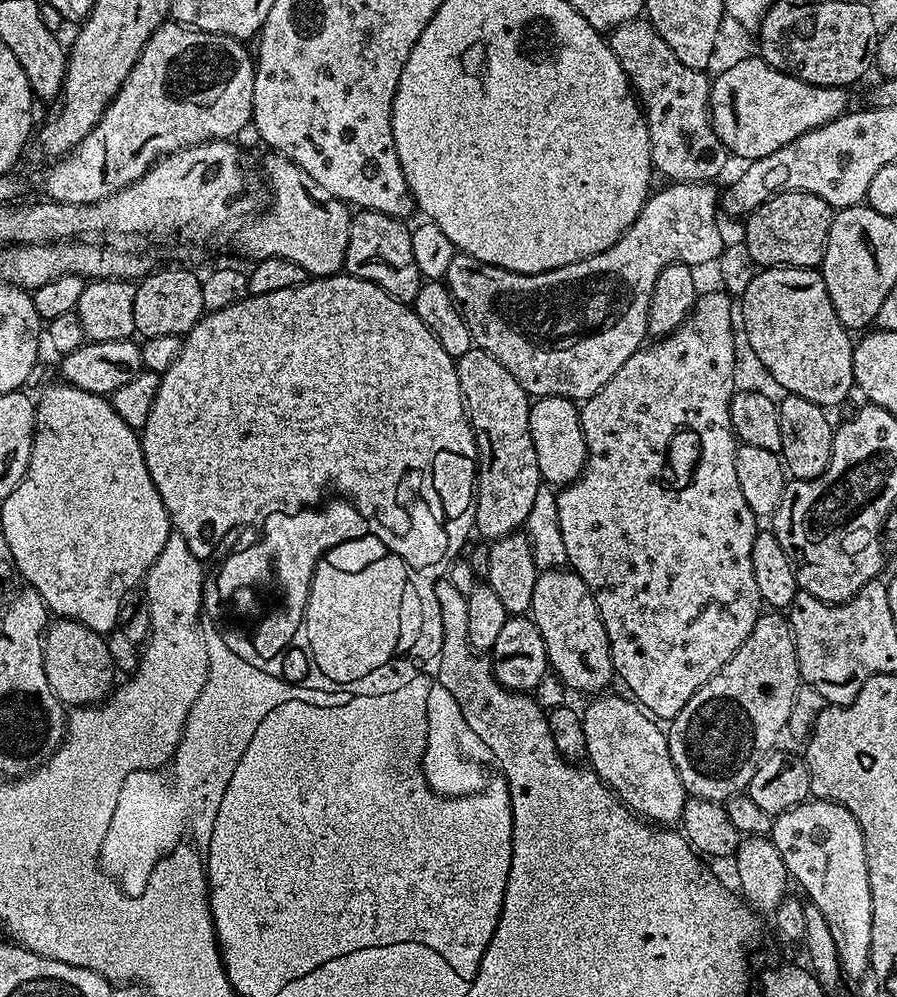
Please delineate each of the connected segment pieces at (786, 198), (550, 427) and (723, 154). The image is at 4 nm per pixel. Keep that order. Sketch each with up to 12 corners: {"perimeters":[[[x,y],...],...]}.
{"perimeters":[[[777,192],[743,221],[764,268],[824,262],[834,209]],[[557,396],[529,407],[543,483],[573,484],[588,460],[580,409]],[[647,18],[607,41],[648,123],[653,169],[715,181],[709,73],[683,64]]]}

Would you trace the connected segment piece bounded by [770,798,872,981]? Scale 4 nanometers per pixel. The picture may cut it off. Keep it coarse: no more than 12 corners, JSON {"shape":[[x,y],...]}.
{"shape":[[809,798],[770,838],[825,915],[849,981],[870,972],[872,899],[850,810]]}

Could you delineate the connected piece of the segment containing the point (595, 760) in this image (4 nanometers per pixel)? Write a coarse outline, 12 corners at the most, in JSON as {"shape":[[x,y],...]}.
{"shape":[[635,699],[582,708],[586,760],[656,826],[690,798],[668,733]]}

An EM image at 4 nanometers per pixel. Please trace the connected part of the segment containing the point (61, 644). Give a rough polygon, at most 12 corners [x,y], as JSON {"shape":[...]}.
{"shape":[[56,618],[44,634],[50,690],[105,699],[118,676],[105,637]]}

